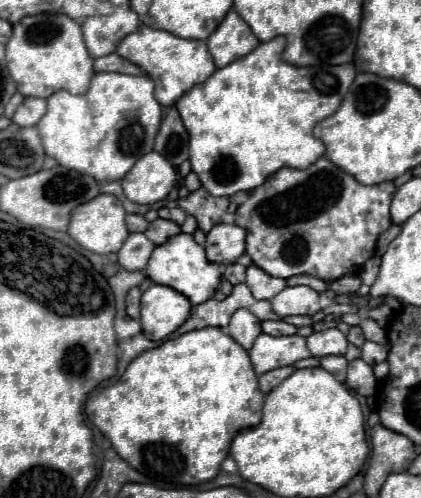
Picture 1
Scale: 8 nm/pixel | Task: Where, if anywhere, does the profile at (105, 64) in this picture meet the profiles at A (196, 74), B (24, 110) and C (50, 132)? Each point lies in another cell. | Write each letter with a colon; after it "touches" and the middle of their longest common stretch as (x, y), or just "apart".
A: touches (131, 61)
B: apart
C: touches (133, 74)

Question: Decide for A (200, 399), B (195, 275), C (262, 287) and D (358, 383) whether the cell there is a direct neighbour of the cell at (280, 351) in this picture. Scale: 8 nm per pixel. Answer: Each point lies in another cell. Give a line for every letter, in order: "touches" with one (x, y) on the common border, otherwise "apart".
A: touches (252, 364)
B: apart
C: apart
D: apart

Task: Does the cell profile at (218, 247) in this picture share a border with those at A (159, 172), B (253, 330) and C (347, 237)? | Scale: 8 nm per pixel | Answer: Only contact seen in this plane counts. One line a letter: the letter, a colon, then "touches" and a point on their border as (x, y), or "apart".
A: apart
B: apart
C: touches (245, 235)

